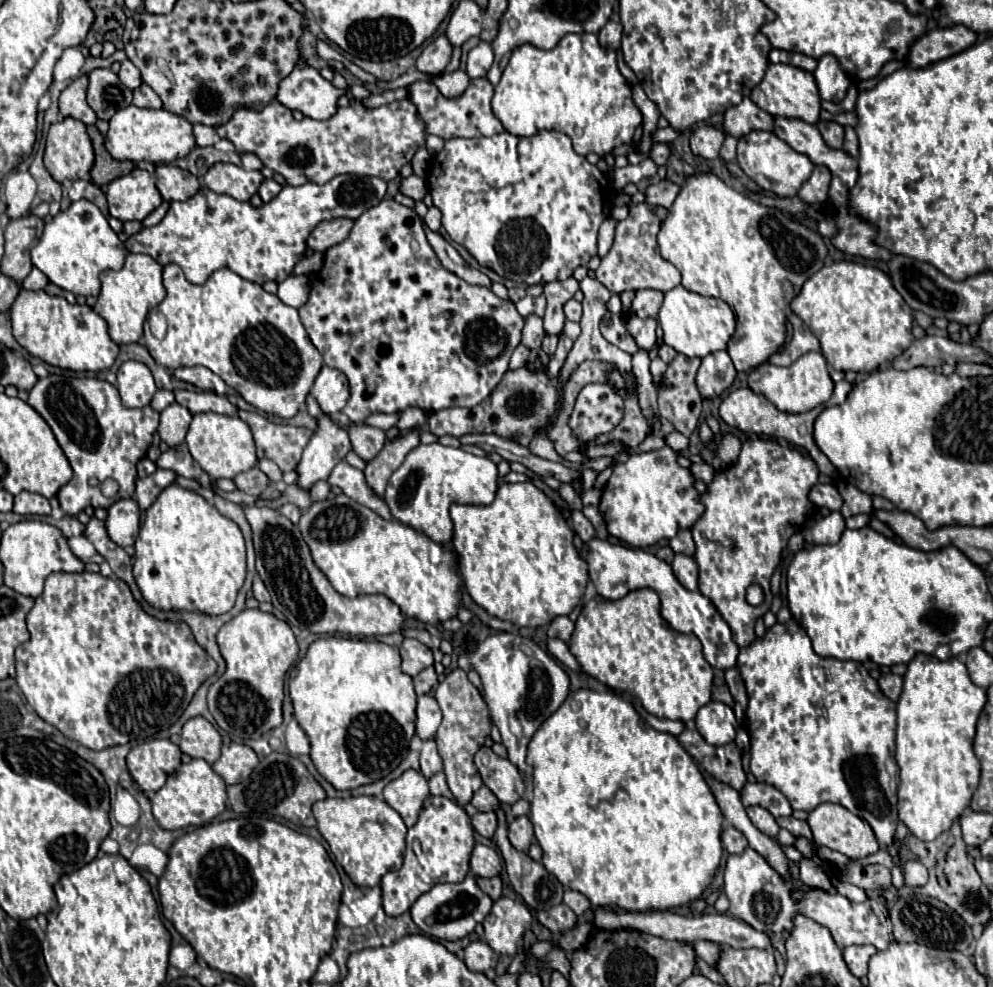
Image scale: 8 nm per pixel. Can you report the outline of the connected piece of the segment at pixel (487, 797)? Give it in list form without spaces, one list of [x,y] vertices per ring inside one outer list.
[[[482,786],[482,788],[478,790],[478,794],[474,794],[472,804],[474,804],[474,808],[480,810],[480,812],[492,812],[492,810],[498,810],[498,808],[500,808],[498,798],[496,798],[496,796],[492,794],[492,790],[486,788],[486,786]]]

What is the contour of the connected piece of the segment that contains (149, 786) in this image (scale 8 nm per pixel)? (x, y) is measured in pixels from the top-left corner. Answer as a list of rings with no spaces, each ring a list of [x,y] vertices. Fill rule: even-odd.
[[[150,740],[130,750],[126,762],[134,782],[144,792],[160,790],[168,774],[180,768],[182,752],[170,740]]]

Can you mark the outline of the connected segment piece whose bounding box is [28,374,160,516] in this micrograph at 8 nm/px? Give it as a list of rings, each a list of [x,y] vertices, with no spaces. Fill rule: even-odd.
[[[50,374],[46,378],[42,378],[32,390],[30,390],[30,398],[28,404],[48,422],[48,426],[52,428],[60,448],[64,450],[74,476],[72,480],[60,488],[58,492],[58,500],[60,506],[64,510],[64,514],[72,514],[76,516],[78,512],[82,512],[84,508],[110,508],[116,500],[122,498],[132,498],[134,496],[134,488],[136,488],[136,464],[138,460],[142,460],[148,452],[148,448],[152,446],[152,436],[158,428],[158,412],[152,410],[150,406],[144,408],[126,408],[122,406],[120,398],[118,398],[118,390],[106,382],[106,380],[98,380],[98,378],[66,378],[66,376],[58,376],[58,374]],[[106,478],[114,478],[120,484],[120,492],[116,498],[106,498],[100,492],[100,484]]]

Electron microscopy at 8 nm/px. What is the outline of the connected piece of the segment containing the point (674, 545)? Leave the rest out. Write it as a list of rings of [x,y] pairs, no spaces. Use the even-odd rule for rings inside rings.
[[[678,530],[678,534],[674,538],[670,538],[670,548],[678,554],[694,556],[694,540],[692,540],[690,530]]]

